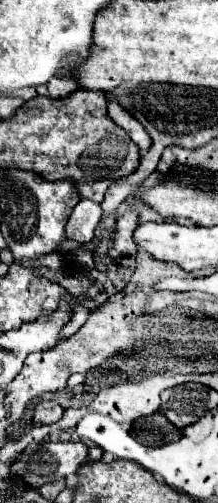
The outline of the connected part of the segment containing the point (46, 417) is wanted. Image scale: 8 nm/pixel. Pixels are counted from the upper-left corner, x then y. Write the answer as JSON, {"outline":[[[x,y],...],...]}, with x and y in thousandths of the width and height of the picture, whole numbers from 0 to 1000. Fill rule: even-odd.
{"outline":[[[179,799],[161,811],[161,843],[252,843],[289,827],[289,811],[261,799]]]}

